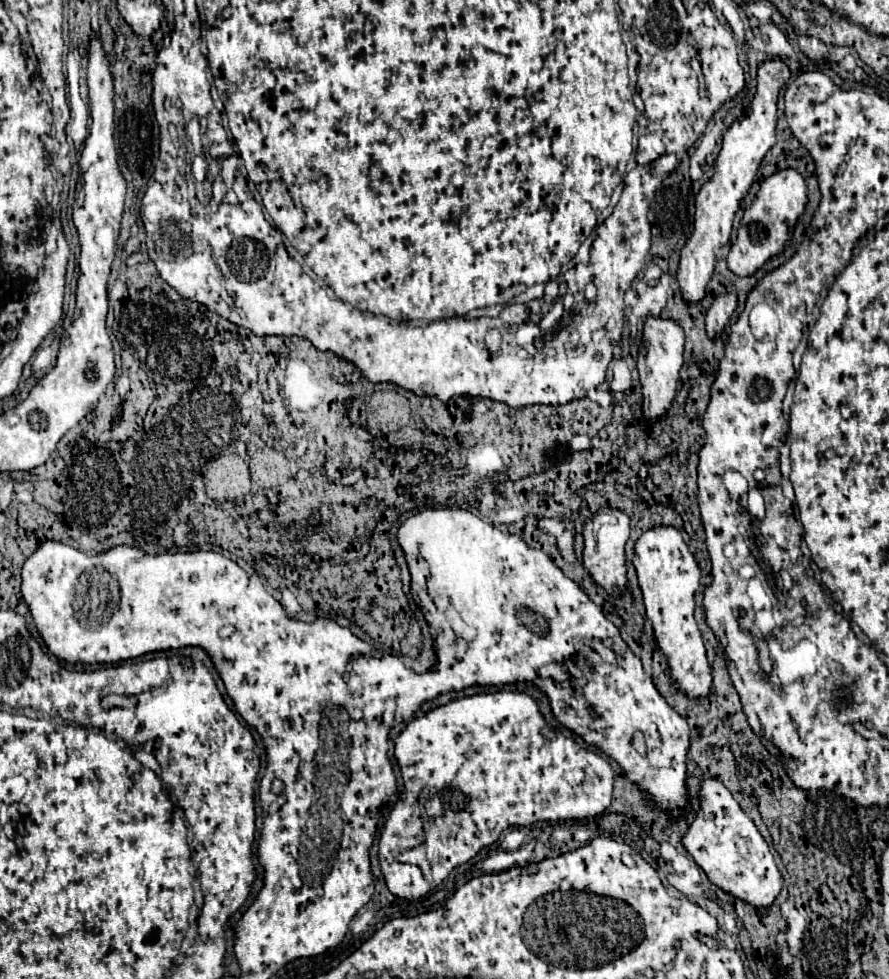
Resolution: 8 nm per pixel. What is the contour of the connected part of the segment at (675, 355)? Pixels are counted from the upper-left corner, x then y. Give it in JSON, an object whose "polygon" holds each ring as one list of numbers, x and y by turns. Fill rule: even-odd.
{"polygon":[[650,316,644,324,644,350,638,356,638,374,642,382,642,412,644,418,650,422,660,420,666,416,666,412,672,406,674,394,676,394,676,382,678,382,678,372,684,364,684,332,674,320,664,320,664,318,654,318]]}

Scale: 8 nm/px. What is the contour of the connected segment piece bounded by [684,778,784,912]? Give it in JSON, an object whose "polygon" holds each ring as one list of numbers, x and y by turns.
{"polygon":[[714,778,702,782,702,806,684,836,684,846,712,884,758,910,770,910,782,890,782,874,770,846,726,786]]}

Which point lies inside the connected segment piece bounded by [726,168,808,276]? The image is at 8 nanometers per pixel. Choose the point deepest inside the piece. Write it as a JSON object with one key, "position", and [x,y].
{"position":[764,231]}

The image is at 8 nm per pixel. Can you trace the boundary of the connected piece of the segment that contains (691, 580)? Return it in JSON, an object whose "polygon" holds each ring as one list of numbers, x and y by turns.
{"polygon":[[672,526,650,528,634,546,634,566,644,594,646,616,652,620,654,636,666,656,672,680,688,698,706,698,712,694,712,668,706,660,704,642,694,620,694,594,700,586,700,568,682,540,682,534]]}

